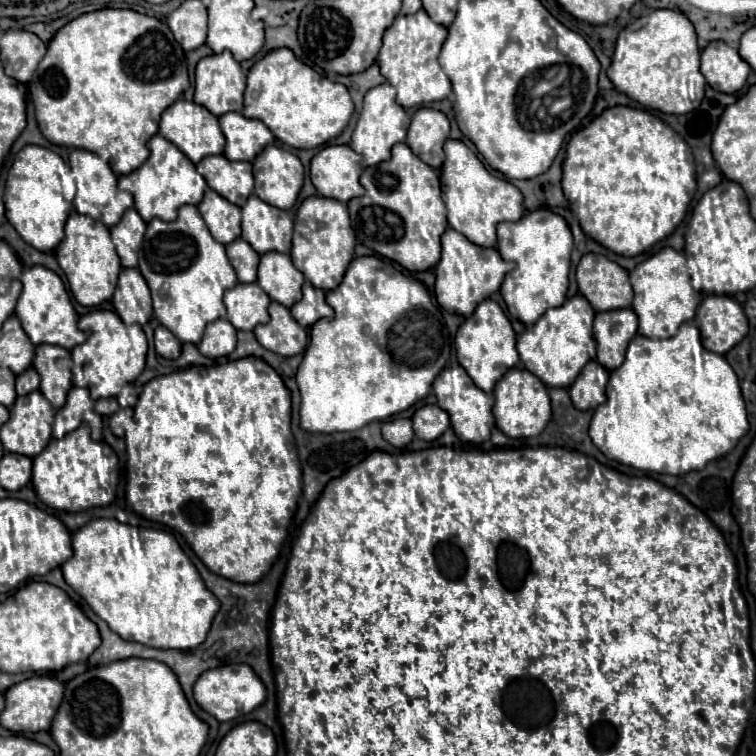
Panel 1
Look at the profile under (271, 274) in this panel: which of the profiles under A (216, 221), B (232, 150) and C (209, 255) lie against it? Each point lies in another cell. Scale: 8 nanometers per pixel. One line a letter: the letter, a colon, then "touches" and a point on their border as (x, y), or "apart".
A: apart
B: apart
C: apart

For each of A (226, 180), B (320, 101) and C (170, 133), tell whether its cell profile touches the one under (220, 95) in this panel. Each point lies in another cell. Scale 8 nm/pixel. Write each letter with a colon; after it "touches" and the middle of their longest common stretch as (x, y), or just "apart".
A: apart
B: touches (244, 91)
C: touches (205, 107)

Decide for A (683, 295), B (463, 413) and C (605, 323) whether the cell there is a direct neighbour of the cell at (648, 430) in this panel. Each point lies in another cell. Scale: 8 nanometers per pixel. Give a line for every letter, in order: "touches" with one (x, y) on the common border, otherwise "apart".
A: touches (666, 337)
B: apart
C: touches (625, 353)

